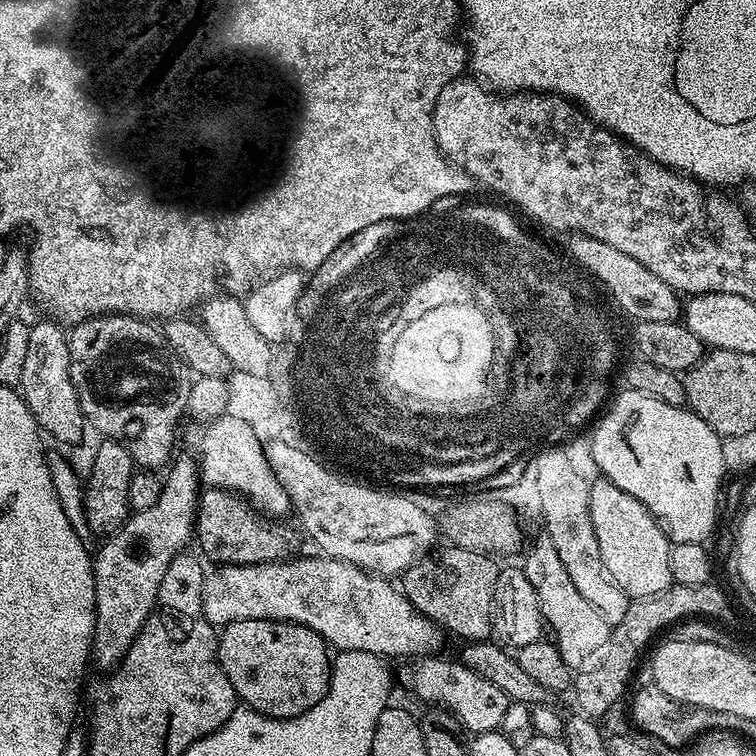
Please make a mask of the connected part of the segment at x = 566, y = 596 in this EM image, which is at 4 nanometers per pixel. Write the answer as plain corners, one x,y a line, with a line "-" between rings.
540,536
531,546
522,561
522,567
526,578
530,578
530,586
534,586
534,591
538,594
538,606
550,632
552,628
551,635
556,649
560,651
562,658
566,658
566,666
573,670
579,669
580,664
586,662
586,658
590,658
590,654
594,654
594,650
599,650
610,638
613,625
608,624
606,618
598,614
598,610
594,610
593,604
586,602
586,598
570,579
566,566
562,566
553,543
546,536

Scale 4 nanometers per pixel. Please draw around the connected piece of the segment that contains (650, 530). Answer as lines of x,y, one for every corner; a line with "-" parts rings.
597,478
590,490
590,522
594,522
594,534
598,538
598,547
602,550
602,562
606,562
606,567
610,569
610,578
614,578
618,586
622,586
629,598
658,594
673,584
670,574
672,544
650,510
646,510
646,506
638,502
638,498
626,494
626,490
618,490
614,482

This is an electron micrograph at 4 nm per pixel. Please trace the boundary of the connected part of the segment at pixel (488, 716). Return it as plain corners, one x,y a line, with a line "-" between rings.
432,655
415,661
412,688
416,691
417,698
425,700
428,706
439,706
451,712
452,717
460,723
461,729
469,733
470,731
472,734
497,731
510,703
508,695
498,690
494,682
486,682
482,674
474,674
474,670
461,664
459,659
442,659
439,655

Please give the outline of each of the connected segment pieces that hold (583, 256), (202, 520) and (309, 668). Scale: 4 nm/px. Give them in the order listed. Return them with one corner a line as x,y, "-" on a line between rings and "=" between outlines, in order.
576,234
571,237
572,240
566,249
567,255
601,289
612,295
612,300
628,316
633,316
636,322
670,322
679,321
682,316
682,300
678,293
658,274
650,274
642,262
635,261
628,254
622,254
622,250
614,250
614,246
606,246
606,242
598,242
598,238
590,238
583,234
=
209,487
199,493
194,536
216,566
279,562
293,555
292,532
280,524
283,523
257,512
247,500
228,489
=
247,620
223,625
218,636
218,659
230,686
247,707
272,716
276,720
292,720
310,710
328,689
330,675
330,648
314,630
284,620

